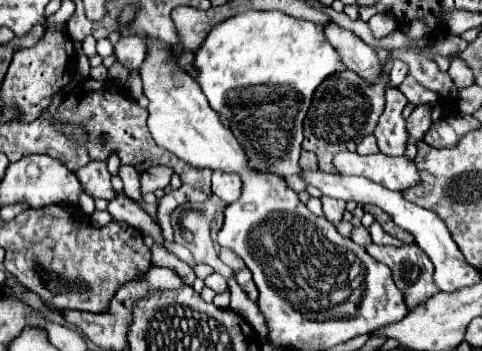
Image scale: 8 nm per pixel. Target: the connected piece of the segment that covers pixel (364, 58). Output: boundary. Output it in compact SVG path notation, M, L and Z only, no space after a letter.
M335 22L323 24L325 38L331 42L331 46L337 50L343 66L349 70L361 74L367 82L375 82L383 64L377 60L371 46L367 46L361 38L357 38L351 30L345 30L337 26Z

